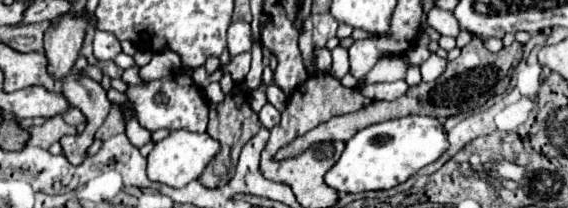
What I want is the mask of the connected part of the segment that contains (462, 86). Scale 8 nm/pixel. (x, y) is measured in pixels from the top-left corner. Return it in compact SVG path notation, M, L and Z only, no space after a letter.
M473 39L469 45L463 47L461 55L451 61L453 71L445 71L437 81L433 83L419 83L415 87L409 87L409 91L393 101L373 101L369 107L343 115L343 117L333 117L317 127L329 127L329 123L333 121L339 127L369 127L373 123L381 123L381 121L389 121L389 119L397 119L397 117L405 117L405 115L431 115L437 119L447 119L451 115L459 115L459 113L469 113L473 109L479 109L481 105L485 105L485 101L493 95L499 95L499 77L501 77L501 93L509 87L511 81L511 73L517 67L517 63L523 57L523 49L521 43L513 41L509 47L503 47L499 53L491 53L487 57L487 49L483 47L483 43L479 39Z

